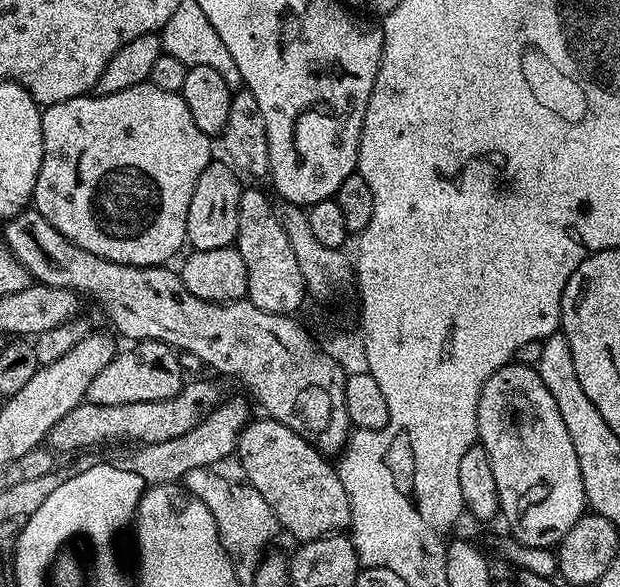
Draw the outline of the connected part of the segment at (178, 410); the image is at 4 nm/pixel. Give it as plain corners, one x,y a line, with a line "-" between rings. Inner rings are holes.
191,381
184,385
181,392
177,392
177,396
165,400
141,400
141,404
93,404
85,400
73,408
73,412
65,412
65,416
57,420
54,428
47,433
45,442
60,455
87,452
90,446
161,444
161,440
177,440
177,436
185,436
185,432
198,425
220,401
221,395
213,383

